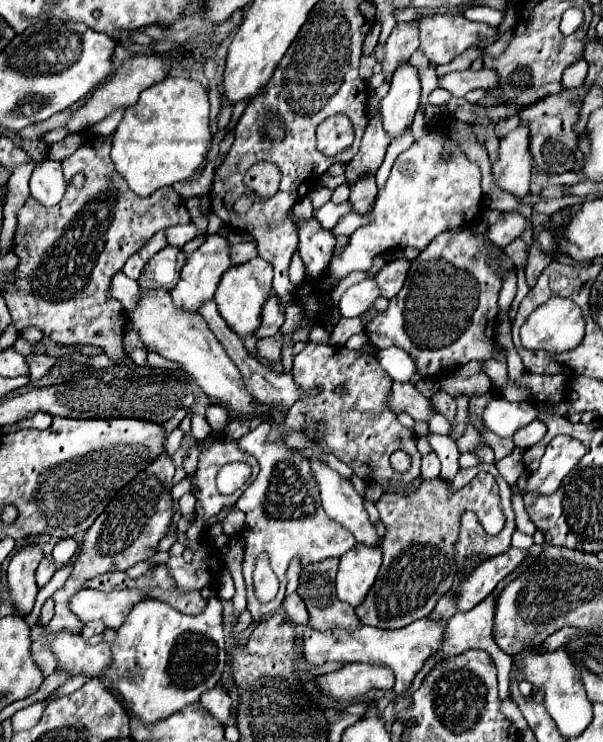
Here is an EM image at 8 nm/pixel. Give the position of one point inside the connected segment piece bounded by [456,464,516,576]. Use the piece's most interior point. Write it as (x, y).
(473, 542)

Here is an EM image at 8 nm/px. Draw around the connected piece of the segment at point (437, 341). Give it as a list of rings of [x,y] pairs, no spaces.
[[[468,228],[442,232],[412,260],[408,278],[402,290],[390,298],[388,310],[376,314],[366,324],[370,344],[378,350],[390,346],[402,348],[414,360],[416,372],[422,378],[442,378],[442,374],[470,360],[494,358],[494,352],[500,352],[500,346],[492,338],[494,318],[500,312],[498,294],[502,274],[512,268],[512,260],[498,246],[488,244],[484,236]]]

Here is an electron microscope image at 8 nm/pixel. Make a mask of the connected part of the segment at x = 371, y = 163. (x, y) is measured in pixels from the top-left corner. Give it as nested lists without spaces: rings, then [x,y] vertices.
[[[380,116],[370,118],[370,124],[364,132],[360,150],[352,158],[352,162],[346,166],[346,184],[350,186],[368,174],[374,176],[384,160],[386,148],[388,148],[388,134],[382,130]]]

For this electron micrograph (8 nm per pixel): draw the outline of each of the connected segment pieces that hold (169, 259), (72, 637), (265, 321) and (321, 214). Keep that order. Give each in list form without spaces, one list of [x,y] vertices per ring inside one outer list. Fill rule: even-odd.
[[[164,248],[160,250],[144,268],[144,276],[138,280],[142,290],[172,290],[180,278],[180,270],[186,264],[186,256],[180,248]]]
[[[56,632],[44,636],[48,638],[50,648],[58,658],[58,668],[66,670],[70,678],[76,674],[98,678],[100,672],[104,672],[104,668],[108,668],[110,664],[106,642],[90,646],[86,638],[70,632]]]
[[[272,296],[266,304],[264,304],[264,312],[262,312],[262,326],[256,330],[258,338],[266,338],[266,336],[274,336],[280,326],[284,324],[284,312],[280,310],[280,298]]]
[[[328,202],[328,204],[324,204],[322,208],[318,208],[318,210],[314,210],[314,218],[318,220],[318,224],[324,228],[324,230],[332,230],[332,226],[338,222],[338,218],[340,216],[344,216],[344,214],[348,214],[350,212],[350,202],[344,202],[344,204],[332,204],[332,202]]]

